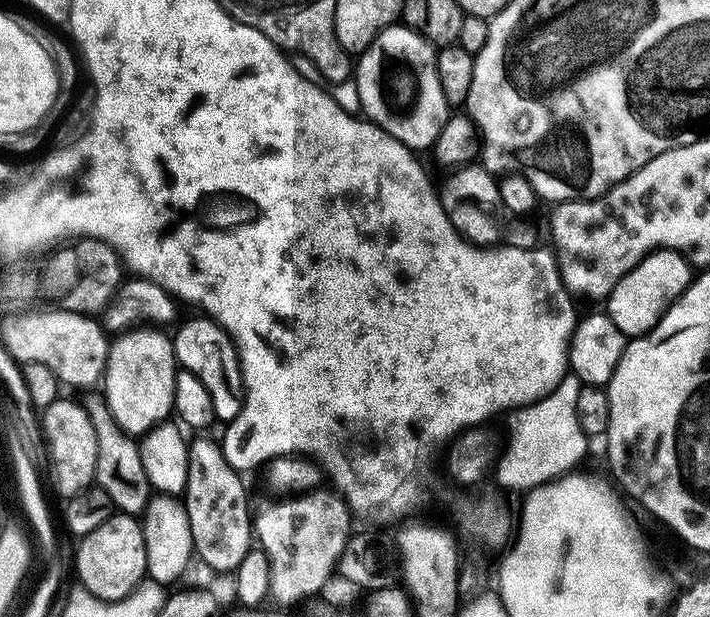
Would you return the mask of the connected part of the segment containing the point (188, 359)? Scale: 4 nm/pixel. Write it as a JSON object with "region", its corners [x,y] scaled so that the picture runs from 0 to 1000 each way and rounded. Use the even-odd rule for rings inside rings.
{"region":[[[297,515],[265,519],[248,545],[241,546],[242,566],[248,569],[248,588],[261,603],[273,606],[301,652],[304,681],[320,684],[338,669],[341,653],[341,611],[338,608],[338,580],[332,575],[332,561],[320,538]]]}

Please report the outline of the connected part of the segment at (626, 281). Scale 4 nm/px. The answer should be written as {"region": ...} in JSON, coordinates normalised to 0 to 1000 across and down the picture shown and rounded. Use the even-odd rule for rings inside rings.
{"region":[[[927,402],[910,418],[904,418],[904,425],[899,425],[899,431],[883,441],[870,457],[870,464],[865,464],[862,475],[854,481],[854,511],[862,517],[865,528],[870,528],[870,535],[876,535],[879,546],[908,545],[941,507],[944,496],[969,468],[976,452],[977,434],[965,410],[944,402]]]}

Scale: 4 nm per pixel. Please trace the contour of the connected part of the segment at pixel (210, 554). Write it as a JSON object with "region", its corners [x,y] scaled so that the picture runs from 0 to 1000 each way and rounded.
{"region":[[[270,713],[265,723],[265,780],[256,799],[256,815],[262,833],[268,840],[268,862],[270,865],[270,882],[273,887],[275,900],[279,908],[283,908],[293,921],[300,921],[304,927],[321,927],[321,930],[331,929],[332,919],[341,911],[341,904],[346,904],[349,890],[356,887],[358,882],[358,836],[352,828],[349,831],[349,791],[344,786],[345,773],[339,767],[331,765],[324,755],[324,749],[318,749],[315,741],[314,724],[308,718],[304,720],[299,713]]]}

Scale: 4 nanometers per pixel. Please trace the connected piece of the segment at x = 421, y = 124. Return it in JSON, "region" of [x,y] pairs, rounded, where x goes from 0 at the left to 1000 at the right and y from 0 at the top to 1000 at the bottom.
{"region":[[[541,45],[499,104],[499,128],[511,186],[544,217],[582,243],[607,241],[634,186],[623,133],[617,133],[615,79],[582,45]]]}

